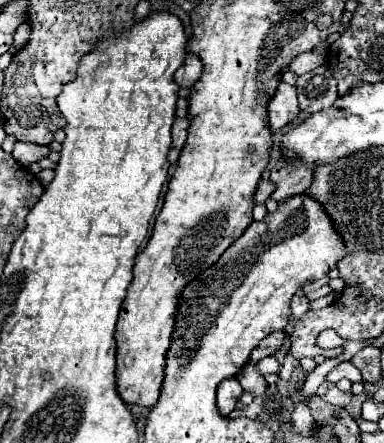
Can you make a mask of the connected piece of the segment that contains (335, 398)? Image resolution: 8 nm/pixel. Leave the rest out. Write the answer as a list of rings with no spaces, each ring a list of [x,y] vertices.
[[[324,381],[320,387],[318,387],[318,395],[326,401],[326,403],[332,403],[336,407],[346,407],[352,399],[352,393],[344,393],[336,387],[336,383],[330,383],[330,381]]]

